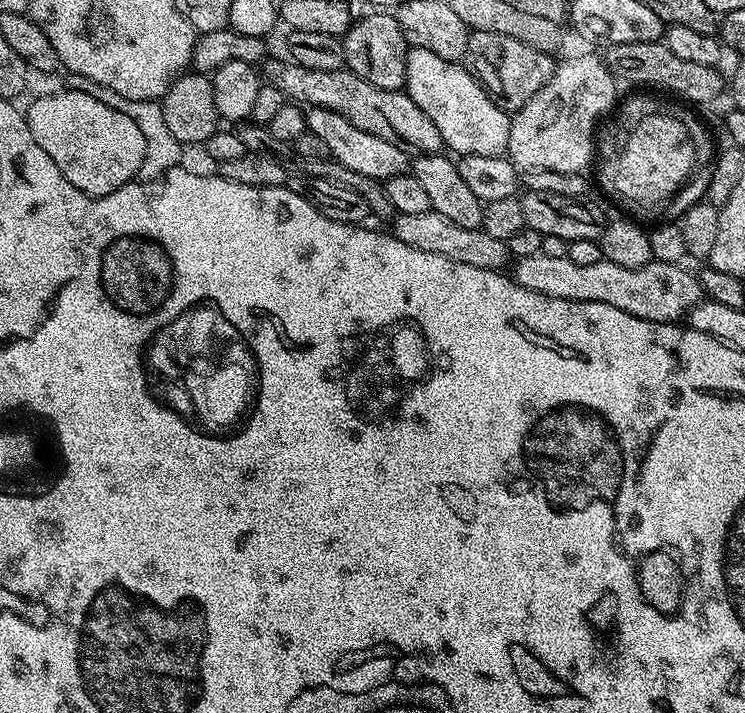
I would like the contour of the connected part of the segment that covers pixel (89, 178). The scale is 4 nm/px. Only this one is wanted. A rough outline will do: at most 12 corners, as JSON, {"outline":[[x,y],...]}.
{"outline":[[69,88],[25,107],[34,142],[88,196],[137,177],[142,130]]}

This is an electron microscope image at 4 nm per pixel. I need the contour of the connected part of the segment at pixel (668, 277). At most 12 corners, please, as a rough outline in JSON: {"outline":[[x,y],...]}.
{"outline":[[535,252],[514,279],[550,298],[606,302],[670,324],[702,298],[680,264]]}

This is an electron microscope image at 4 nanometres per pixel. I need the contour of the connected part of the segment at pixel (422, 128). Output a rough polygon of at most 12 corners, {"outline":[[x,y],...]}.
{"outline":[[268,58],[262,76],[289,101],[350,126],[416,154],[444,148],[407,91],[347,67]]}

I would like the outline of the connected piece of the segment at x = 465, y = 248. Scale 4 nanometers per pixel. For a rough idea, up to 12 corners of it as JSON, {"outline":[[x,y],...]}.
{"outline":[[437,212],[396,214],[390,235],[466,266],[503,269],[508,245]]}

